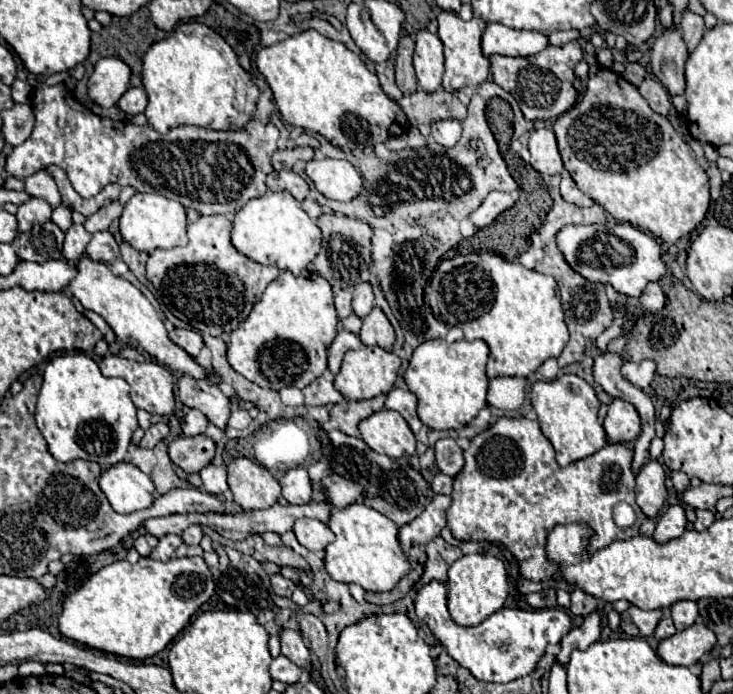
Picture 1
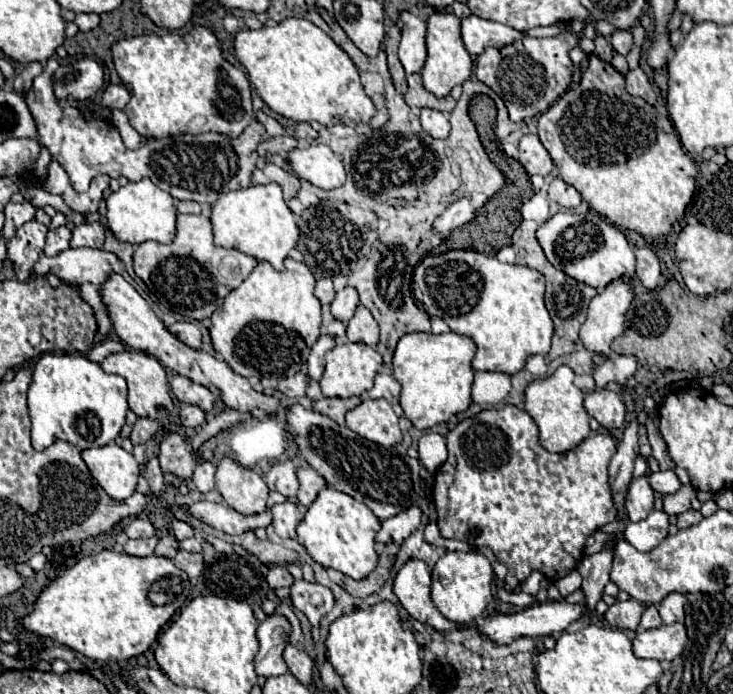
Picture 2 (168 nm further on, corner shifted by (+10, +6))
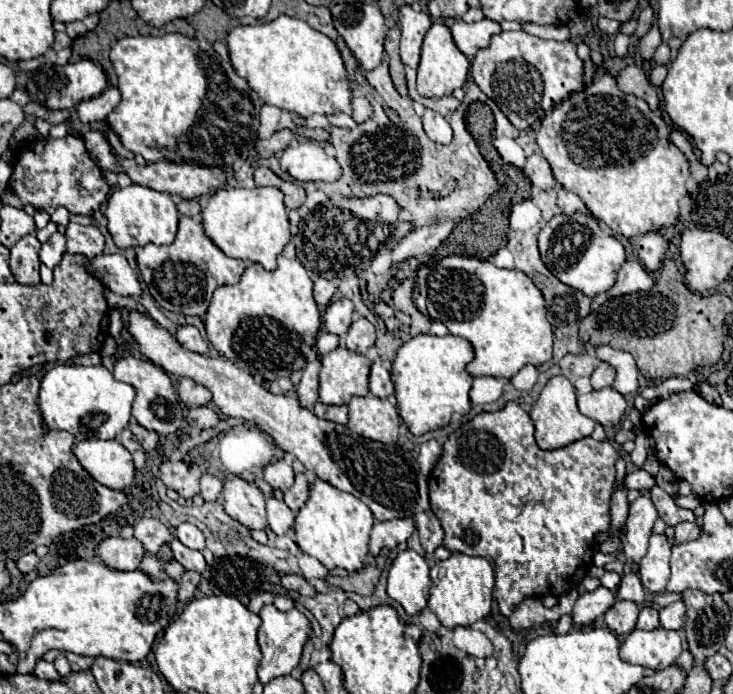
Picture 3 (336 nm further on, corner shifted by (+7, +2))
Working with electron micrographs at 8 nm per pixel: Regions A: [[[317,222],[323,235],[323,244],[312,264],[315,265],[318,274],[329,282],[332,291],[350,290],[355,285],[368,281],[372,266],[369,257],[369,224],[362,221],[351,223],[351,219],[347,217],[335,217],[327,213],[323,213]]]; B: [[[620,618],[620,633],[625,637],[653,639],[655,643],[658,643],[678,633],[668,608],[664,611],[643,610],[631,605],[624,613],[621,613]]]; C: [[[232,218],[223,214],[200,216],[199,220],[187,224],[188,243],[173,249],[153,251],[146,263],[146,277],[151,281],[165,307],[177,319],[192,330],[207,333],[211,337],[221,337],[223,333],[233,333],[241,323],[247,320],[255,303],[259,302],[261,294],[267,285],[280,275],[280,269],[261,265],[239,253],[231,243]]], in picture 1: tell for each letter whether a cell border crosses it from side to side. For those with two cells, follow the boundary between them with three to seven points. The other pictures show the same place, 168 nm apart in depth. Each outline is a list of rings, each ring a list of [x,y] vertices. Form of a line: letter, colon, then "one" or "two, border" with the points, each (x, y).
A: one
B: two, border (663, 611), (654, 629), (653, 638)
C: one

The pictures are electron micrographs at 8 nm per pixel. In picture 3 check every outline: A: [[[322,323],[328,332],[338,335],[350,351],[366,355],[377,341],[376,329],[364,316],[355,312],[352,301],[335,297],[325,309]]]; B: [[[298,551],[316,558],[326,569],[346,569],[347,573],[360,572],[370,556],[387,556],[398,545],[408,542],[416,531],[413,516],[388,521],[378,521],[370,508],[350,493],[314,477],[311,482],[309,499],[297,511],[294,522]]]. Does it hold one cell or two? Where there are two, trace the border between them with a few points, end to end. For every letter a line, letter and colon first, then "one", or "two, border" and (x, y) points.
A: two, border (356, 314), (352, 317), (351, 323), (342, 339)
B: two, border (375, 520), (369, 533), (368, 553), (370, 555)

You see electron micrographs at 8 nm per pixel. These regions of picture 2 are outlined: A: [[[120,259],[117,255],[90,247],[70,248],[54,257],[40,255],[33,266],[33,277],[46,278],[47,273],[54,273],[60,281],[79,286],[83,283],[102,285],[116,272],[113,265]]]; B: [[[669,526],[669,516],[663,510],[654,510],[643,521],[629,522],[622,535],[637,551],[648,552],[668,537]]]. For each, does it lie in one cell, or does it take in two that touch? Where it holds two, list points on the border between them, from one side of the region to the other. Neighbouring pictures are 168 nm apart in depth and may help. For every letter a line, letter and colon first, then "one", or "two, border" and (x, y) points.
A: one
B: one

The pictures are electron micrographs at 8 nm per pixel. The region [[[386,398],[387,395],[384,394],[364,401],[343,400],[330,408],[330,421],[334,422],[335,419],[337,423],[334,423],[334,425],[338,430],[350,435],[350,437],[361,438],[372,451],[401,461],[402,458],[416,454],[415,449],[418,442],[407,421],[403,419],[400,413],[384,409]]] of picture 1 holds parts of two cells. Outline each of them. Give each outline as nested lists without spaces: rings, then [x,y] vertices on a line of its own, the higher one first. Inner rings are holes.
[[[384,394],[364,401],[343,400],[330,408],[330,421],[334,422],[335,419],[337,423],[334,425],[342,433],[360,438],[359,423],[370,418],[377,411],[382,411],[386,398],[387,395]]]
[[[382,409],[358,425],[360,438],[372,451],[401,461],[416,454],[415,434],[397,411]]]

